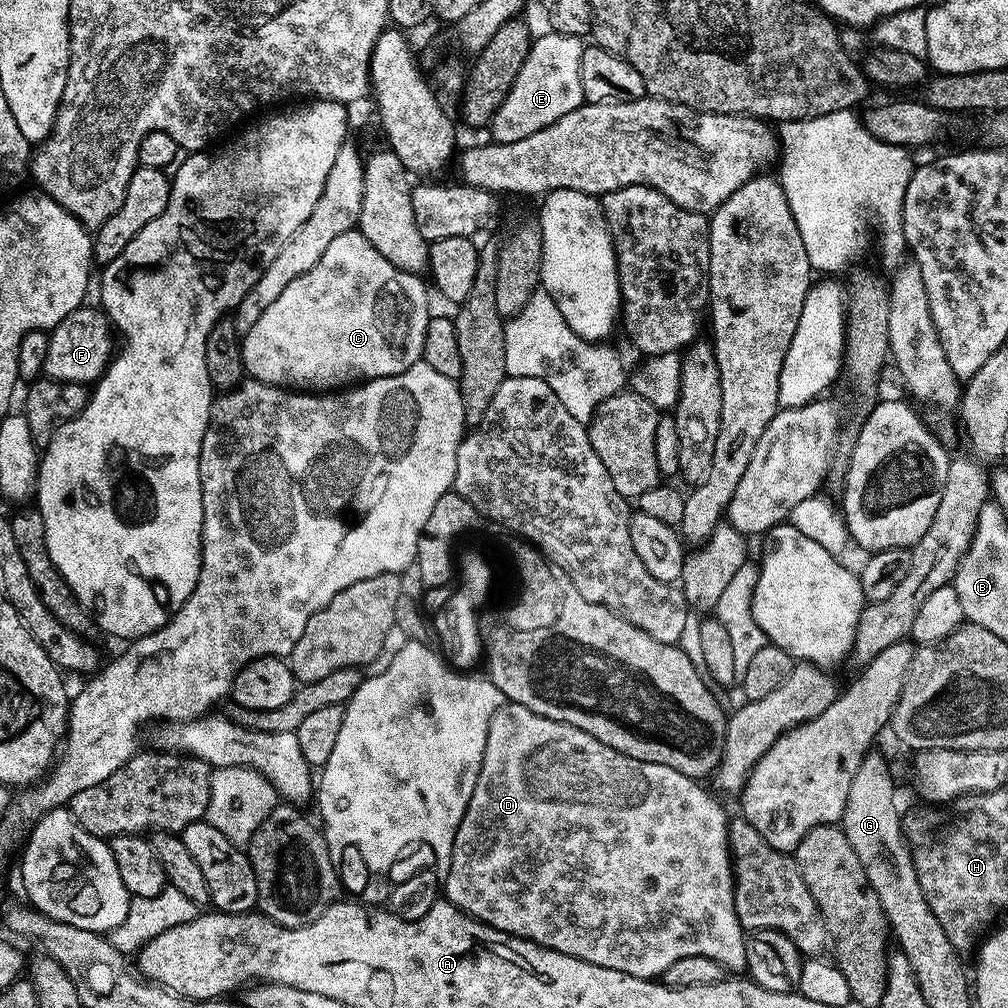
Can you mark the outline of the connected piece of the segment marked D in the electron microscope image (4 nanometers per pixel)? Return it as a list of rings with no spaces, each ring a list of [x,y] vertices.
[[[505,703],[490,722],[482,770],[478,774],[470,806],[466,806],[462,822],[454,834],[450,870],[443,878],[443,895],[475,920],[502,930],[507,936],[533,940],[544,948],[594,962],[594,966],[622,970],[622,974],[634,974],[647,980],[660,978],[667,968],[678,962],[678,958],[691,956],[710,958],[726,970],[732,971],[733,968],[736,971],[733,973],[743,973],[748,967],[748,940],[734,906],[736,877],[732,871],[732,853],[728,843],[730,816],[715,800],[717,797],[711,791],[708,793],[704,786],[701,781],[691,780],[686,774],[678,774],[678,770],[670,766],[630,758],[566,722],[534,714],[534,710],[521,704]]]

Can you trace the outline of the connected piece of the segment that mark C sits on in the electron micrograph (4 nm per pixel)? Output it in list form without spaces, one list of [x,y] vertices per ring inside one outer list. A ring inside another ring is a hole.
[[[359,230],[338,234],[338,238],[334,238],[334,242],[330,242],[330,247],[327,248],[326,254],[322,254],[320,261],[309,272],[302,274],[302,278],[294,278],[294,282],[290,282],[290,286],[286,286],[286,290],[282,290],[282,294],[278,294],[277,300],[272,305],[266,306],[262,318],[258,318],[258,322],[254,322],[254,326],[250,326],[250,330],[243,333],[245,373],[251,379],[261,380],[264,384],[275,384],[278,388],[311,390],[316,394],[324,394],[329,390],[343,389],[353,382],[377,380],[383,376],[402,374],[402,370],[410,370],[410,366],[414,366],[423,357],[426,326],[430,319],[430,311],[428,312],[429,285],[427,283],[424,285],[420,279],[421,277],[417,273],[403,272],[398,270],[398,266],[386,262],[386,258],[382,258],[382,254],[378,254],[378,250],[374,250],[374,246],[370,246],[368,239]]]

